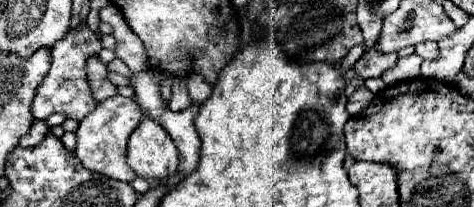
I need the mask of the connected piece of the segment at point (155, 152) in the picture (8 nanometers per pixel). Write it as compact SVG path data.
M143 116L133 130L127 148L127 162L141 178L167 178L175 174L179 152L169 132L157 120Z

